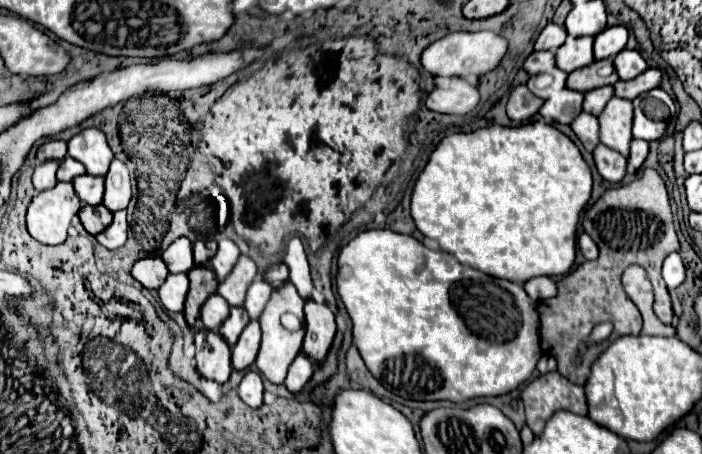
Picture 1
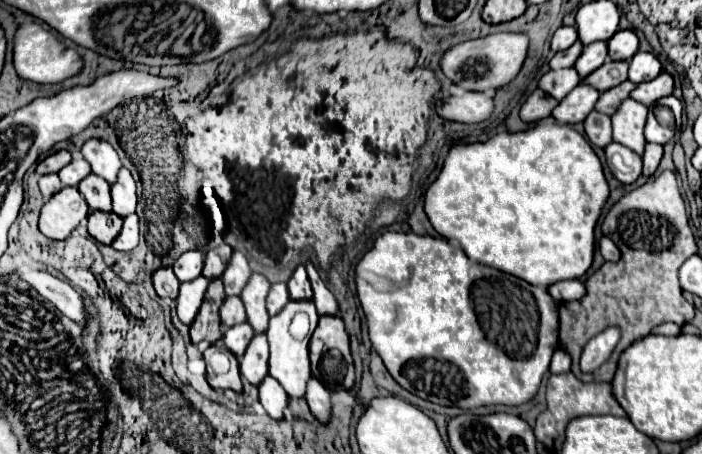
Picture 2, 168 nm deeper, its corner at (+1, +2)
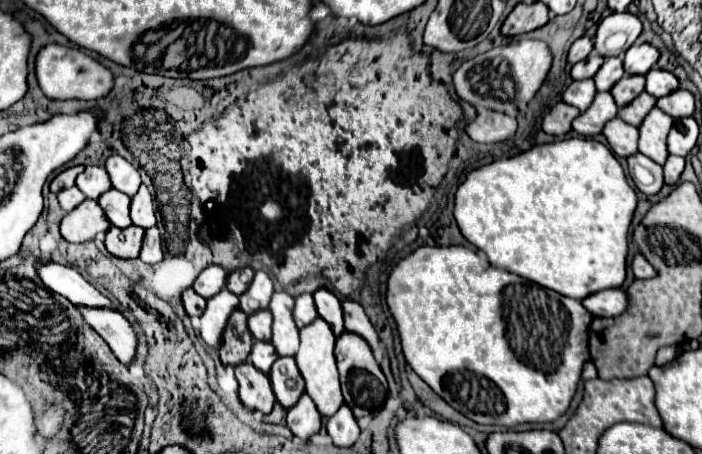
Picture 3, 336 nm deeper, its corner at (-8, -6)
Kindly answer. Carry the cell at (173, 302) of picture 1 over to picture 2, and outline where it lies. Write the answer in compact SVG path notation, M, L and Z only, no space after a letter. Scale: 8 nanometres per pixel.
M197 276L191 282L181 282L179 286L179 296L175 300L175 308L177 308L177 316L183 324L191 324L195 314L197 314L197 306L201 306L201 298L205 294L205 286L209 284L209 280L205 276Z

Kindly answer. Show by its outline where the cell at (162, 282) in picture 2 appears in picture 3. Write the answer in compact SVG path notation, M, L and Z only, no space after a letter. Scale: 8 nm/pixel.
M192 288L184 290L184 308L186 308L188 316L200 316L206 308L206 298L196 294Z

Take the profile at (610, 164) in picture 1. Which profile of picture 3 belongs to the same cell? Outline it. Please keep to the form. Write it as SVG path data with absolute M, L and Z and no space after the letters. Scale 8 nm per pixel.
M634 154L628 158L628 170L634 180L634 184L644 194L658 194L664 186L664 170L660 164L652 162L644 154Z

